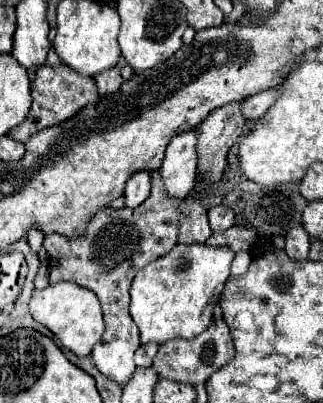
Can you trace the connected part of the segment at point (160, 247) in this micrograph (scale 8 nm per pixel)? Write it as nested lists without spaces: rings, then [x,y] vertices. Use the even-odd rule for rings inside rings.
[[[152,171],[152,191],[150,197],[136,209],[100,209],[88,223],[88,231],[78,239],[68,239],[60,235],[48,235],[44,239],[44,249],[48,251],[50,261],[50,283],[72,281],[84,289],[90,289],[98,295],[106,331],[102,341],[96,343],[92,351],[94,365],[108,379],[126,385],[136,371],[134,353],[140,347],[138,327],[128,315],[130,303],[130,283],[134,275],[146,267],[150,261],[162,257],[178,243],[178,219],[182,199],[172,199],[164,189],[160,171]]]

